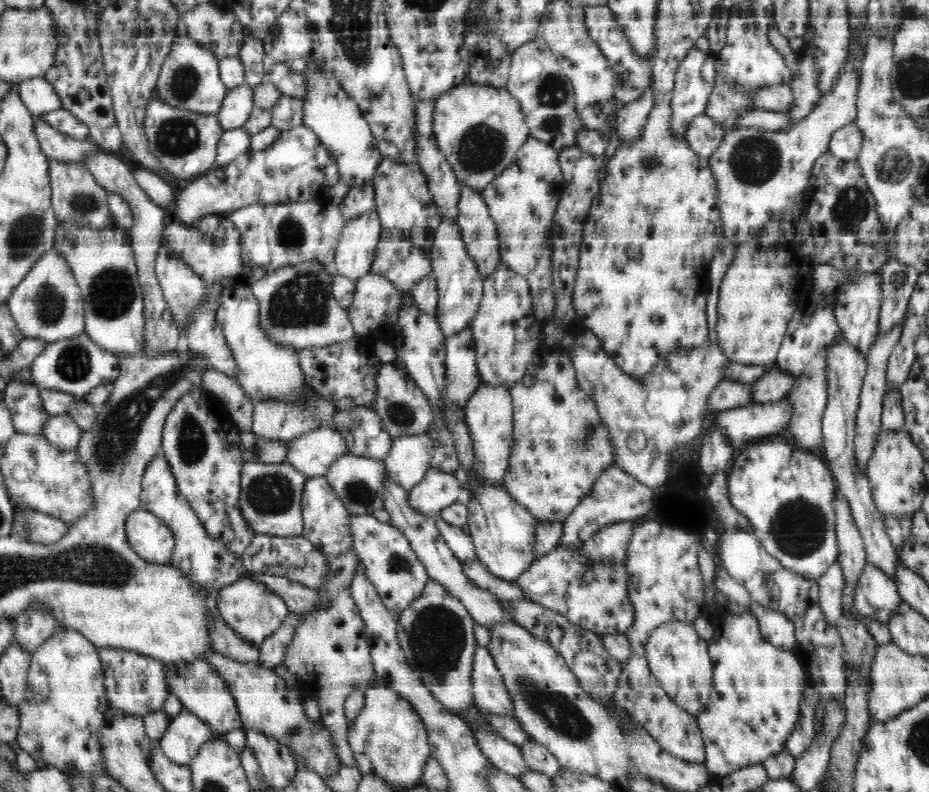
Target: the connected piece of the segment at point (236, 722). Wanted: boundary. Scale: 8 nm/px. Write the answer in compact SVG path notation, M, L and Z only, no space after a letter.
M209 660L179 661L178 663L167 663L164 667L165 684L169 692L178 697L184 711L200 719L204 725L208 725L214 733L220 736L243 727L234 699L229 694L221 676L211 668Z

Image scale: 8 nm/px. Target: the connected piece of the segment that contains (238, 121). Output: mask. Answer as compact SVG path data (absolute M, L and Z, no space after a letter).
M243 84L236 89L228 89L222 108L217 113L222 131L244 127L254 108L253 89Z

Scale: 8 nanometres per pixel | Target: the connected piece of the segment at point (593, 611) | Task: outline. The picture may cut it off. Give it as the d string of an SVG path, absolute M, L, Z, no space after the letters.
M556 546L548 554L534 559L532 564L517 579L517 584L528 601L544 606L568 619L570 623L594 634L604 637L606 634L625 634L634 622L634 610L628 597L628 573L625 572L625 563L603 564L589 566L587 558L581 554L581 546L576 549Z

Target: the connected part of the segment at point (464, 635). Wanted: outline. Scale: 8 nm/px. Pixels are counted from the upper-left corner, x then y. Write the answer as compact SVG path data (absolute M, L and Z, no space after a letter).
M432 580L412 606L400 611L396 618L398 643L406 654L408 667L418 674L421 684L448 714L463 719L474 700L471 674L478 646L474 634L476 622L458 599Z

